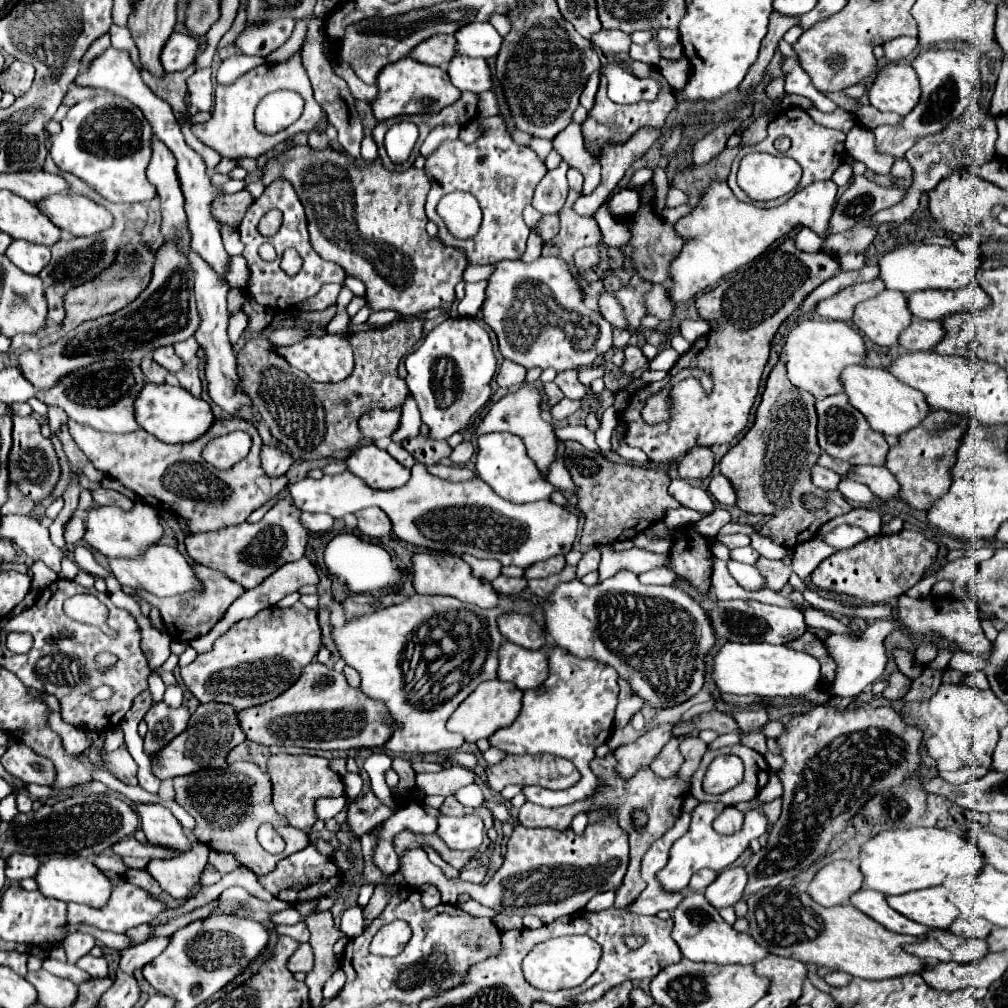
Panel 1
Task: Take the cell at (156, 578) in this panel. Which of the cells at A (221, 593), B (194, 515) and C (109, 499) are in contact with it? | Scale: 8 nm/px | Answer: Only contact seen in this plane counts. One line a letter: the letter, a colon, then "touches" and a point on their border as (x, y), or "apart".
A: touches (180, 594)
B: apart
C: apart

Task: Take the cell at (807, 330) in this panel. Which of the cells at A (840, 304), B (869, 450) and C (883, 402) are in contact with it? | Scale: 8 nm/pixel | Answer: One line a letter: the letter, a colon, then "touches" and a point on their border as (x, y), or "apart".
A: touches (837, 320)
B: touches (829, 395)
C: touches (844, 370)

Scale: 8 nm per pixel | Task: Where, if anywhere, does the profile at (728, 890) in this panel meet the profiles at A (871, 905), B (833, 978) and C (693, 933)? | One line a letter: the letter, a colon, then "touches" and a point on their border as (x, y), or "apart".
A: apart
B: apart
C: touches (710, 902)

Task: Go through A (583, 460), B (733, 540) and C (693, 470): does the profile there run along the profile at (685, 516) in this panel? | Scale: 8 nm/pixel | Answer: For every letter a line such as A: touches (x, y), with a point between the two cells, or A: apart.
A: touches (669, 509)
B: apart
C: apart

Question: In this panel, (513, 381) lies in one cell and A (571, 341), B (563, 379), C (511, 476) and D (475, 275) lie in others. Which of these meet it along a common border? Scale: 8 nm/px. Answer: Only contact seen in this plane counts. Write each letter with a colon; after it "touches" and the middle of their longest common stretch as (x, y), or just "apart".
A: touches (517, 363)
B: apart
C: apart
D: apart

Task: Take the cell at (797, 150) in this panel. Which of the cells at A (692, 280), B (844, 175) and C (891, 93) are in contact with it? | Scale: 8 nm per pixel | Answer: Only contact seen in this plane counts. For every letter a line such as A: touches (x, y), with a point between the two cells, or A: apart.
A: touches (734, 193)
B: touches (836, 169)
C: apart

